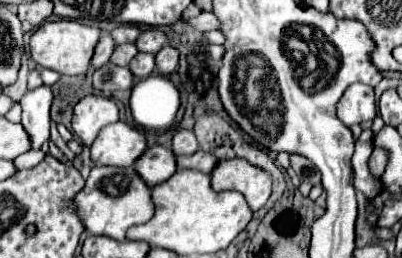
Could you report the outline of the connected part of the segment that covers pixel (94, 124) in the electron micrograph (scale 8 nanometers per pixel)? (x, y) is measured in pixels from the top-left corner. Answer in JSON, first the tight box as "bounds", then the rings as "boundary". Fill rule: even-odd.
{"bounds":[72,96,118,146],"boundary":[[[86,96],[74,108],[72,130],[86,146],[90,146],[98,136],[100,128],[116,120],[118,120],[118,108],[112,100],[102,96]]]}

